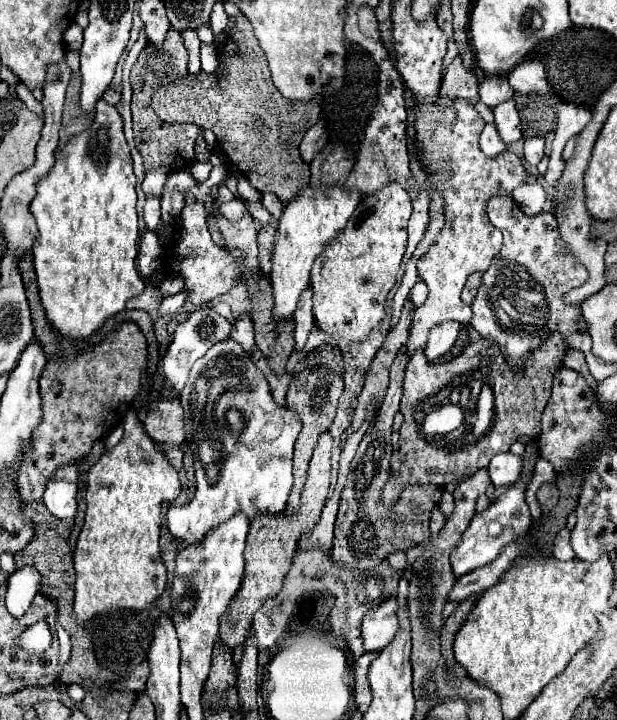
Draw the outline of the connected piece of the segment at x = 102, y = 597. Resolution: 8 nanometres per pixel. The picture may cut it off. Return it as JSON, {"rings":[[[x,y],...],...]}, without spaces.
{"rings":[[[130,409],[124,417],[124,437],[88,473],[88,509],[74,549],[74,615],[78,621],[114,609],[144,609],[164,593],[166,567],[158,543],[160,513],[162,503],[174,501],[182,489],[176,469],[156,449],[136,411]]]}

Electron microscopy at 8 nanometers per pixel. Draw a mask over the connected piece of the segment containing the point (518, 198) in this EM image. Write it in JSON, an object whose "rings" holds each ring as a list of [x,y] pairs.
{"rings":[[[524,183],[524,185],[516,187],[512,191],[512,197],[524,213],[532,213],[532,215],[540,213],[544,207],[544,201],[546,201],[546,193],[538,183],[534,183],[534,185]]]}

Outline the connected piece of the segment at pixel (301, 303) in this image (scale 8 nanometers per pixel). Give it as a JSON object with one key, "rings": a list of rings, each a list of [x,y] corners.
{"rings":[[[312,287],[304,289],[304,293],[298,299],[298,307],[294,311],[294,339],[296,349],[302,349],[310,329],[314,329],[314,313],[312,313]]]}

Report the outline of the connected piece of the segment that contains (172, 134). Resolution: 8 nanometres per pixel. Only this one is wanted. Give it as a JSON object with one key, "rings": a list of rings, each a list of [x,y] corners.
{"rings":[[[170,27],[166,41],[160,47],[146,45],[140,53],[138,61],[130,73],[132,85],[132,119],[134,119],[134,139],[136,147],[144,157],[144,169],[152,169],[156,165],[164,165],[168,171],[188,169],[194,163],[194,143],[200,133],[194,123],[164,123],[152,111],[152,91],[160,87],[160,83],[170,83],[172,79],[182,79],[188,73],[188,53],[184,49],[180,33]]]}

